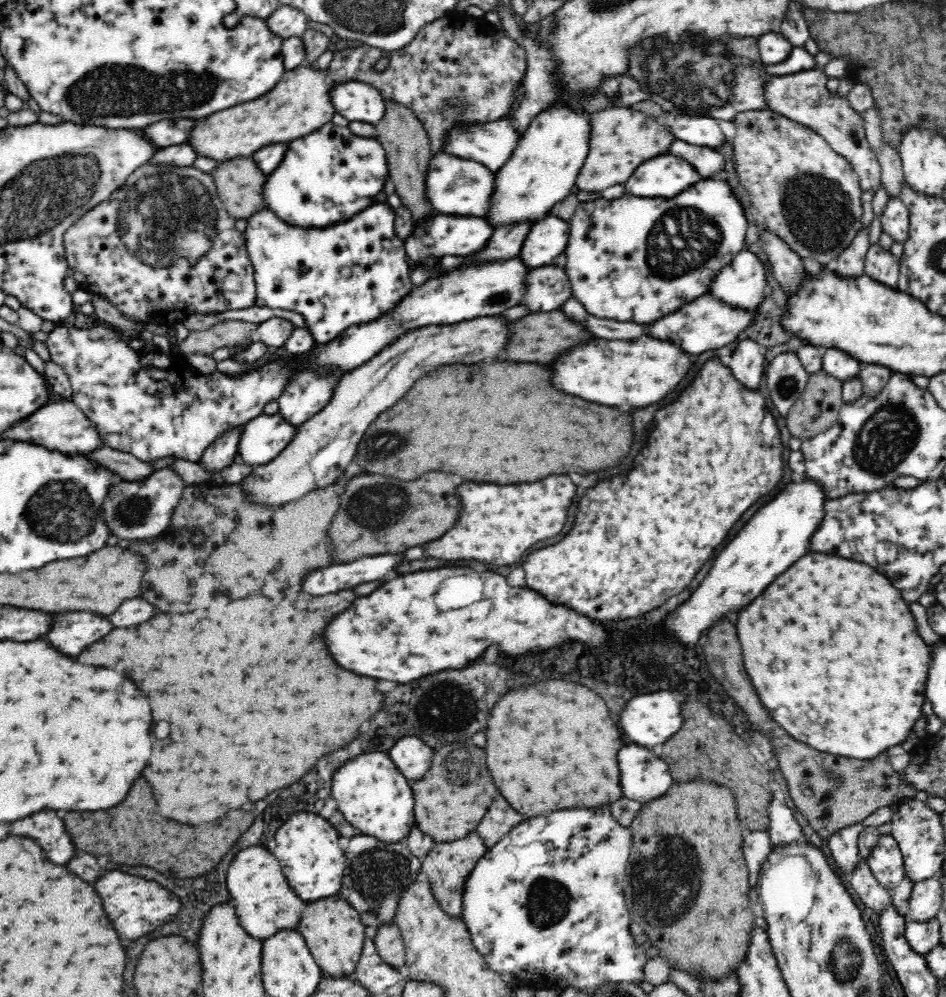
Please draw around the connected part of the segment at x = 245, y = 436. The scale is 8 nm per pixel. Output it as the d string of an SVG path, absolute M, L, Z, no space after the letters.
M279 412L260 414L243 428L237 452L239 461L254 466L269 463L296 436L297 428Z

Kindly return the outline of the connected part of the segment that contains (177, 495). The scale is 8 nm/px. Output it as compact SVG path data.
M171 466L154 471L142 482L120 481L103 504L103 517L110 533L120 539L148 539L164 534L187 484Z

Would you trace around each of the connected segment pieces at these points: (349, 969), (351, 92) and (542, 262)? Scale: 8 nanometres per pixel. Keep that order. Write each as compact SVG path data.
M336 895L307 903L296 929L304 937L323 976L353 978L366 936L358 911L348 902Z
M348 82L334 90L332 104L336 112L352 122L366 122L375 127L384 118L386 105L382 94L372 86L364 82Z
M548 214L542 222L533 224L524 239L519 257L529 266L538 268L552 265L554 258L565 252L569 241L569 222Z

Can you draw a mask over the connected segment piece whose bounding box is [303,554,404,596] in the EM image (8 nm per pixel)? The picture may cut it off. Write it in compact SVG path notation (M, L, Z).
M380 554L366 556L350 563L336 563L312 571L303 582L304 592L314 596L332 594L344 590L348 586L358 586L366 582L374 582L384 578L396 566L402 564L402 556L398 554Z

